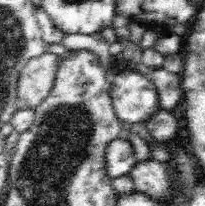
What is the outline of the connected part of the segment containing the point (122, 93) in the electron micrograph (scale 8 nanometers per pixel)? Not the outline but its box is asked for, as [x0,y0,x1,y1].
[110,67,161,123]

